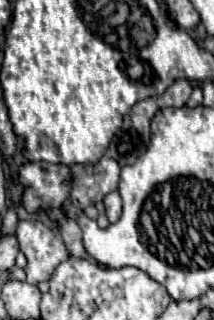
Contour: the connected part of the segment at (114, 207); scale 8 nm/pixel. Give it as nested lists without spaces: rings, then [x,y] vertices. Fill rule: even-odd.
[[[109,192],[105,198],[103,198],[103,204],[105,204],[105,214],[109,218],[109,222],[115,222],[119,216],[121,216],[121,206],[123,206],[123,200],[119,196],[119,192]]]

